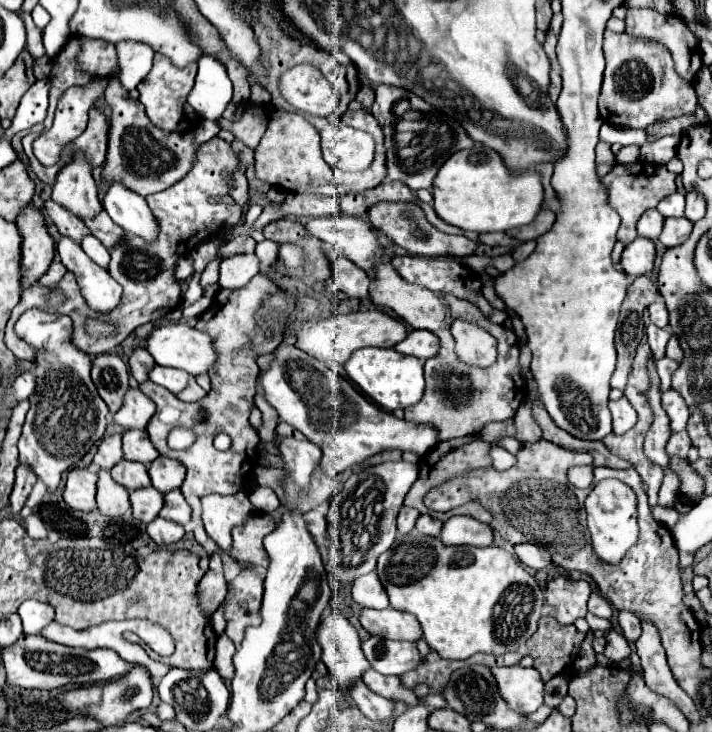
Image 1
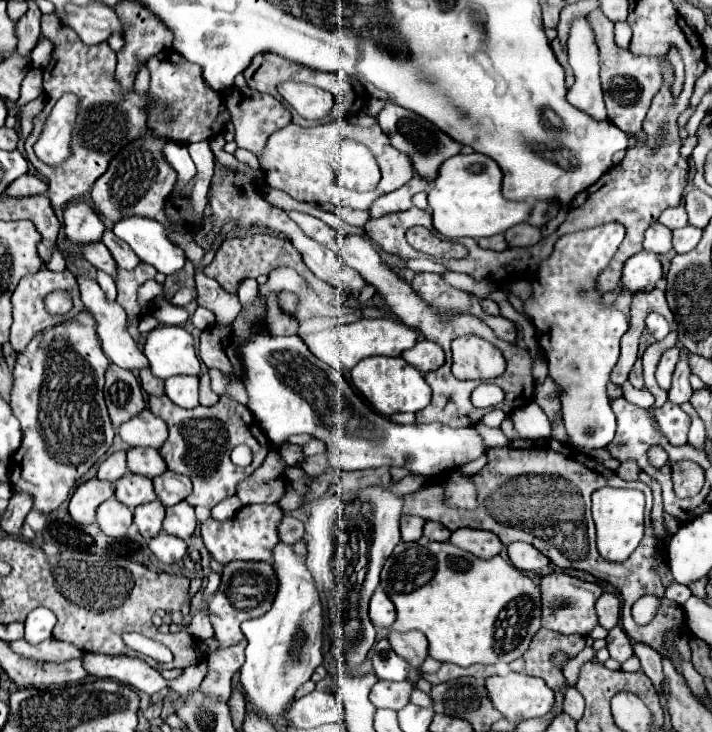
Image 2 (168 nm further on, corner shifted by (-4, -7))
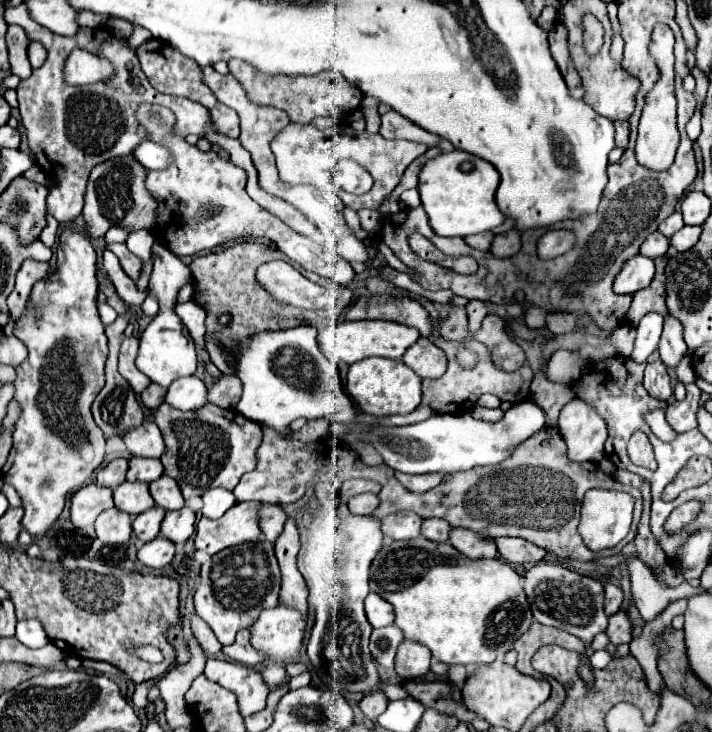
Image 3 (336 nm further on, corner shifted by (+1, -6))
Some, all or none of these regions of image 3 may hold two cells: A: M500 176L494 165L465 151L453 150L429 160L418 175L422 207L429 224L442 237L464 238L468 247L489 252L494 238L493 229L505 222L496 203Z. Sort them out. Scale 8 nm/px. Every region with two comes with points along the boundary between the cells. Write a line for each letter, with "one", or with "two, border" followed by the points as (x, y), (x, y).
A: two, border (492, 231), (484, 230), (467, 234), (463, 237)

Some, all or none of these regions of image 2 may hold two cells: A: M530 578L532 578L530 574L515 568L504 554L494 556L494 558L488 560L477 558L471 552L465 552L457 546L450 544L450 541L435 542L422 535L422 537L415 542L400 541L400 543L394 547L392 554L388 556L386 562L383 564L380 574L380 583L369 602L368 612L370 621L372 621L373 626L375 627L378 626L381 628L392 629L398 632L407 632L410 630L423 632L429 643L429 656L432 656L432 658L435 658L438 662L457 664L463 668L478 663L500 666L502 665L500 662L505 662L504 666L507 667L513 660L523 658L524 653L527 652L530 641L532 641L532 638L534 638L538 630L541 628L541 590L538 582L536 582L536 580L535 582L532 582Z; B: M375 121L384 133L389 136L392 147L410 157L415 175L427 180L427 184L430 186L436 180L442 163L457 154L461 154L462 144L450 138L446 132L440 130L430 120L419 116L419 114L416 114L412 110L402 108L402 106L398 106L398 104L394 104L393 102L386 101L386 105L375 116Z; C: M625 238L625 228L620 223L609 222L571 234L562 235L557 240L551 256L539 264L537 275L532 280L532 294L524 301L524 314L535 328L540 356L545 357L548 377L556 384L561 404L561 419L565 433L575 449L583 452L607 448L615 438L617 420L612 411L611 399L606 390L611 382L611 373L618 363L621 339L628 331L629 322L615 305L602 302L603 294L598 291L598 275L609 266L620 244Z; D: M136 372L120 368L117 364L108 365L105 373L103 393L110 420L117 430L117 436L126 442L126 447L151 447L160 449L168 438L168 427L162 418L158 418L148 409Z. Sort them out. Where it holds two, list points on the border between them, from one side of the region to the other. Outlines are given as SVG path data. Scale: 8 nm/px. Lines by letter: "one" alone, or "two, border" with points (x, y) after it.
A: two, border (380, 585), (395, 609), (395, 620), (391, 624), (391, 628)
B: one
C: one
D: two, border (146, 407), (130, 417), (117, 431)

